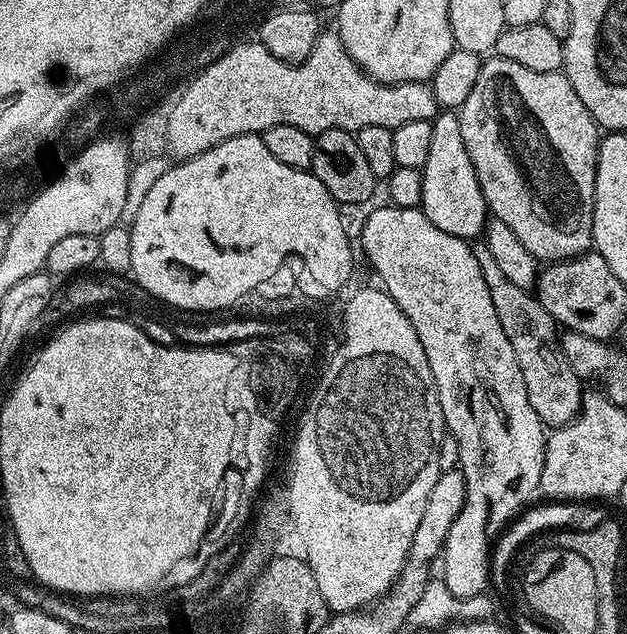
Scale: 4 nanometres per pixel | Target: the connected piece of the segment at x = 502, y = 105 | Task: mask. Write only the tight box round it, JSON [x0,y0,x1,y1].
[457,56,602,262]

